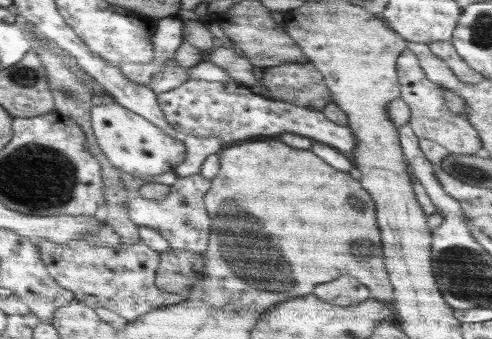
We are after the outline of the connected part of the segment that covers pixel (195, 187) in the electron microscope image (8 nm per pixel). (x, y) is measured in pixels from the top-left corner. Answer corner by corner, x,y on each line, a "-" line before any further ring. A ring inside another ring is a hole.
200,173
178,179
171,186
171,193
164,200
148,200
138,195
132,195
127,200
129,217
138,226
155,228
168,241
171,248
202,254
207,249
210,217
206,210
203,196
208,192
211,181

